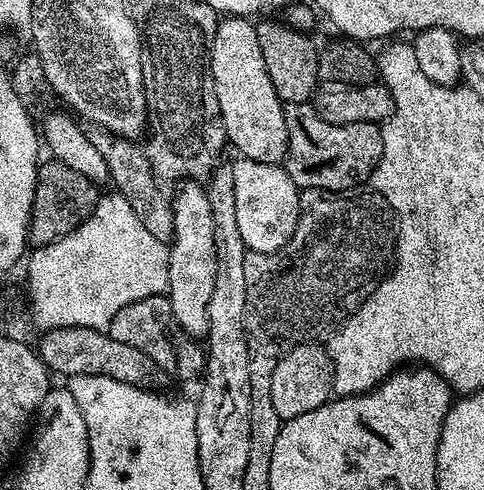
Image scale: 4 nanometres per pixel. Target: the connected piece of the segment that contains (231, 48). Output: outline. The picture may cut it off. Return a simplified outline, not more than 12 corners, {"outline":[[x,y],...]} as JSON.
{"outline":[[221,18],[208,64],[237,156],[283,164],[284,104],[256,23]]}

